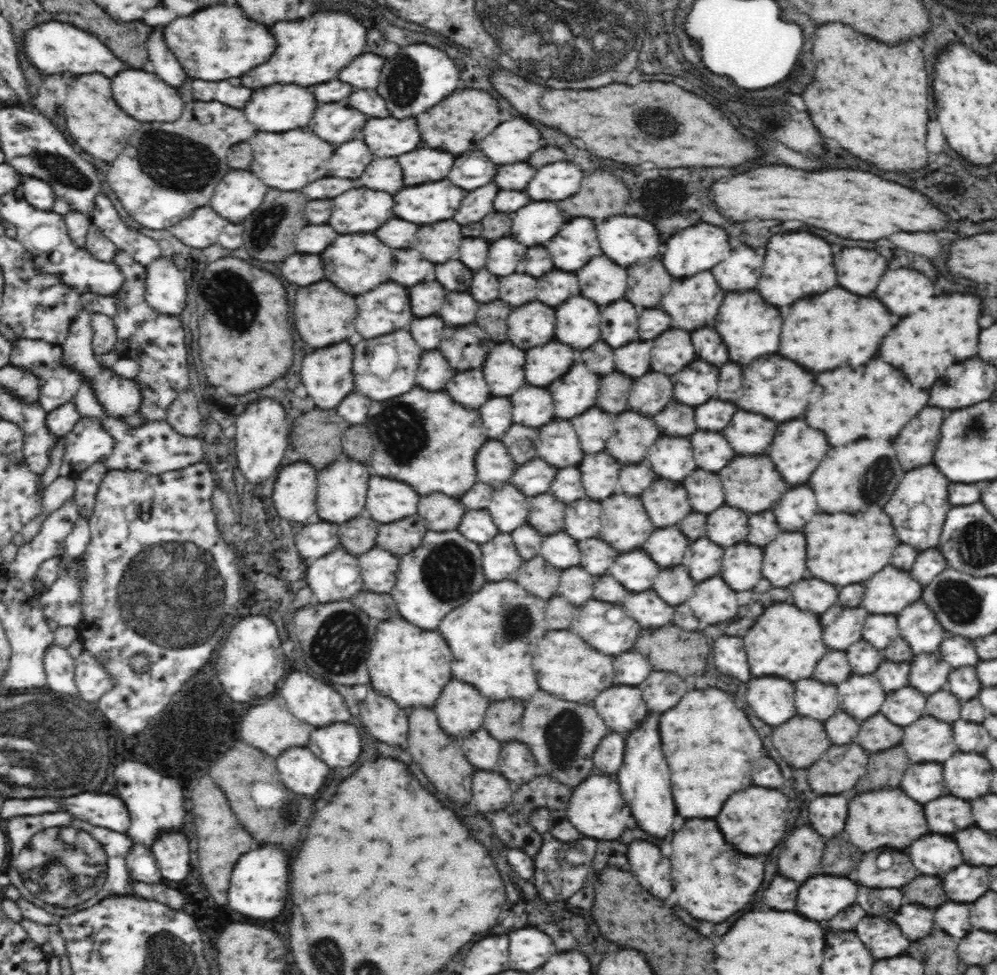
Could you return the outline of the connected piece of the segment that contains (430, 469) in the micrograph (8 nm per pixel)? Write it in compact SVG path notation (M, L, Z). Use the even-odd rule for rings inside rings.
M416 387L406 392L404 396L386 402L374 402L369 410L368 430L374 446L371 466L378 476L402 480L410 484L418 494L442 492L446 496L462 496L474 486L476 482L474 458L480 446L486 442L478 410L464 408L462 404L454 402L446 392L428 392Z

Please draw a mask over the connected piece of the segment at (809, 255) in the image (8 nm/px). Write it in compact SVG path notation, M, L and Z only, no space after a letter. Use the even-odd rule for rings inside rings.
M808 232L776 234L770 238L764 256L762 276L756 286L756 290L766 302L774 306L786 306L794 304L798 298L806 298L808 294L822 294L834 286L838 286L838 282L832 266L832 248L826 240Z

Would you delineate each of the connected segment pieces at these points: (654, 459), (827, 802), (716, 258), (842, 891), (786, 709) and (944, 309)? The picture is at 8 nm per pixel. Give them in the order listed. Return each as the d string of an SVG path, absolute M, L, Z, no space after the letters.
M658 438L658 444L648 452L648 460L658 476L676 482L696 468L688 438Z
M820 796L810 802L808 818L812 828L823 838L834 838L844 830L848 816L848 798L844 796Z
M698 224L696 228L686 228L678 234L674 234L668 242L666 242L666 250L662 254L662 262L666 266L666 270L672 276L684 276L690 278L702 270L710 270L712 266L716 266L718 262L726 260L726 256L730 254L730 244L728 244L728 234L722 228L716 228L712 224Z
M816 876L800 886L796 912L810 920L830 920L856 904L856 892L858 886L848 878Z
M754 678L746 688L746 702L766 724L782 724L794 712L794 686L784 678Z
M964 294L938 296L930 310L902 318L902 322L882 342L880 356L886 358L888 364L902 370L914 386L930 388L936 382L934 378L942 378L946 374L948 366L978 354L978 316L980 298Z

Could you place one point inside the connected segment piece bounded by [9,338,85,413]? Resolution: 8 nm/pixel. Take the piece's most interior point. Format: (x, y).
(60, 384)

